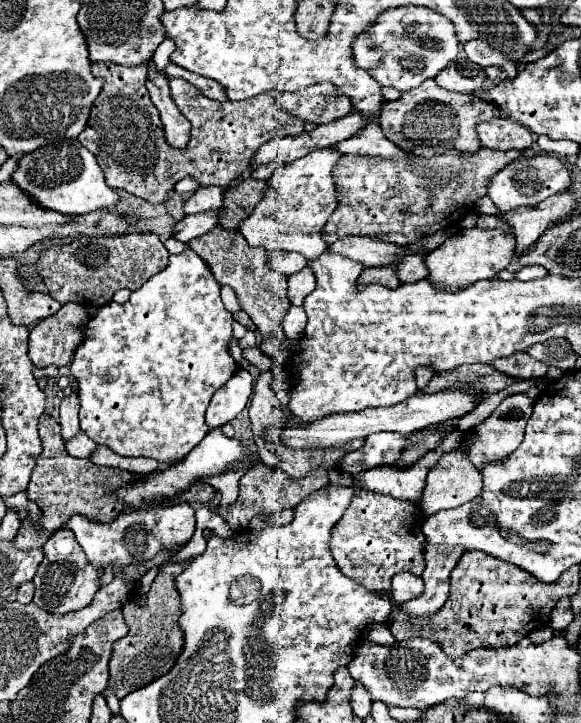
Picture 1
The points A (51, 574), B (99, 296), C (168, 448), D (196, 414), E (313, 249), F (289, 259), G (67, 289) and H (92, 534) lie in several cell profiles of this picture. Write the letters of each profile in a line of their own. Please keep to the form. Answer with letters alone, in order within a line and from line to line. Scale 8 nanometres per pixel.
A
B G
C D
E
F
H

